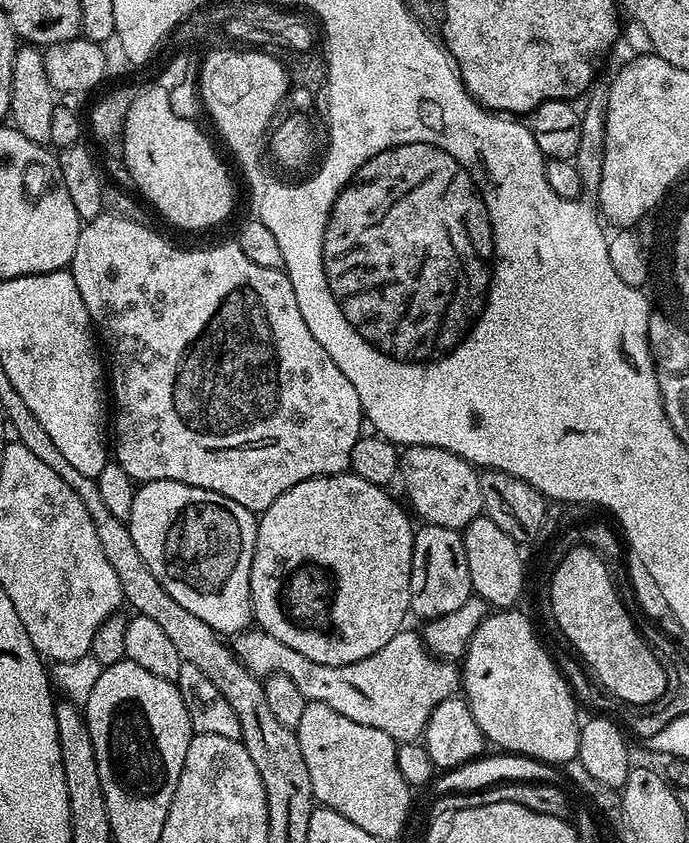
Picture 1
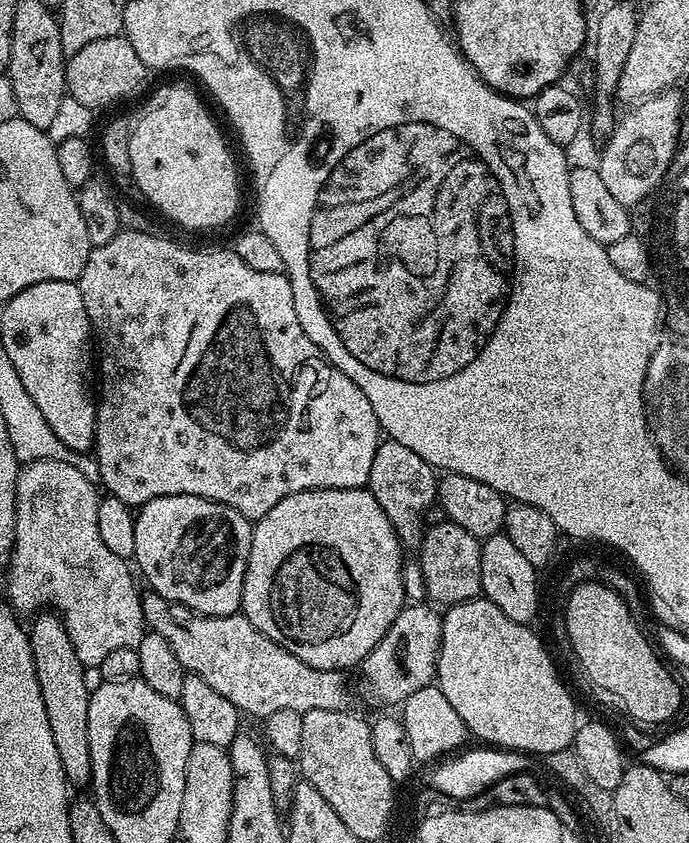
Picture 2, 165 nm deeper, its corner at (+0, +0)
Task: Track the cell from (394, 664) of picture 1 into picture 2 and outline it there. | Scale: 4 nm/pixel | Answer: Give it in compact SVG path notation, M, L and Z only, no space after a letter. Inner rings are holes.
M151 590L145 591L142 599L145 625L170 642L185 673L214 686L214 690L218 690L222 698L234 702L236 709L245 717L266 718L270 714L278 714L278 710L342 712L349 707L343 671L327 672L306 666L302 658L294 658L294 654L278 646L278 642L266 638L266 634L259 632L243 614L185 614Z

